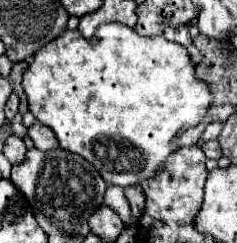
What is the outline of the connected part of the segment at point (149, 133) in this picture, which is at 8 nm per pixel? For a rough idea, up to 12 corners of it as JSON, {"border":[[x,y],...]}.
{"border":[[124,23],[34,55],[28,111],[110,185],[154,177],[212,95]]}

